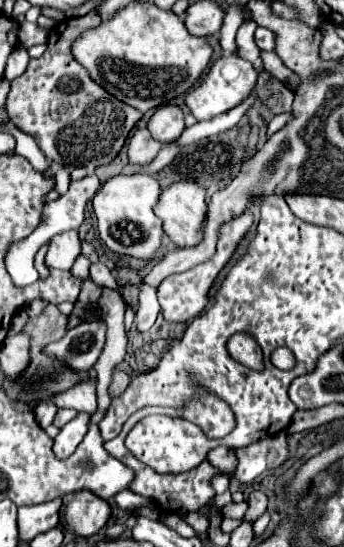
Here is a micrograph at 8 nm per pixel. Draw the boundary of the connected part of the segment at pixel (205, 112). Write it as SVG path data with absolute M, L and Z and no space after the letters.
M225 53L221 59L213 61L209 67L209 73L205 75L203 83L199 87L193 87L187 95L185 95L185 105L191 109L191 113L195 115L195 119L213 119L233 107L237 107L239 103L243 103L257 85L257 73L253 69L253 65L245 59L239 59L237 55Z

